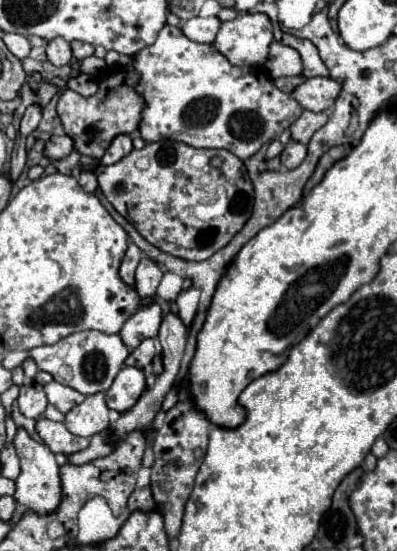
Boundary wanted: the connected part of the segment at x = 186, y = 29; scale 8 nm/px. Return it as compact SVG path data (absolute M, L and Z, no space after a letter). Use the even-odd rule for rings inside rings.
M196 16L196 18L190 18L190 20L182 22L180 28L194 42L214 42L220 24L222 22L216 16L212 16L212 18L200 18L200 16Z

